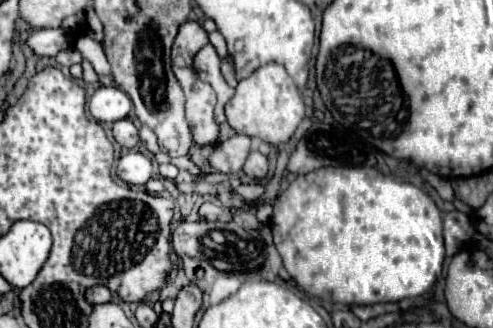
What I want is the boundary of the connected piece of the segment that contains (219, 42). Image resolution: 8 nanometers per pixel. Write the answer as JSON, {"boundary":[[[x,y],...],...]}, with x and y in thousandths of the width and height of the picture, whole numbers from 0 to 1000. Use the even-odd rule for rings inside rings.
{"boundary":[[[436,91],[436,98],[424,104],[424,128],[436,140],[436,152],[444,159],[448,177],[460,171],[460,134],[456,134],[456,116],[444,104],[444,91]]]}

